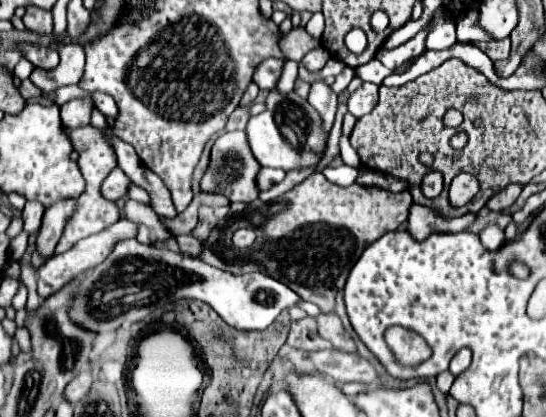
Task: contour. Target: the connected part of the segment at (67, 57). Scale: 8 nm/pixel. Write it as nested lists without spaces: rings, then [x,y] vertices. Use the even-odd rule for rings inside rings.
[[[59,41],[59,55],[61,55],[61,63],[55,69],[51,69],[51,71],[33,69],[33,73],[29,77],[45,93],[51,93],[53,89],[57,89],[61,85],[79,83],[79,79],[83,75],[85,53],[77,41],[69,41],[69,43]]]

